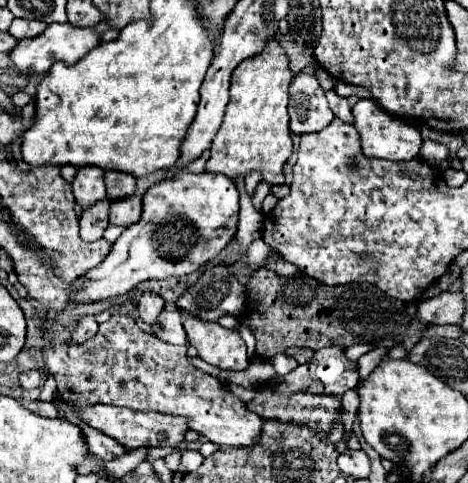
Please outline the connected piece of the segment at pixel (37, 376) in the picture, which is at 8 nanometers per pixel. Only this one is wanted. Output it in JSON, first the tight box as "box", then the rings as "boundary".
{"box":[19,369,43,389],"boundary":[[[31,369],[29,373],[21,373],[19,381],[21,381],[21,385],[23,385],[25,389],[39,387],[39,383],[43,381],[43,371],[39,371],[39,369]]]}

